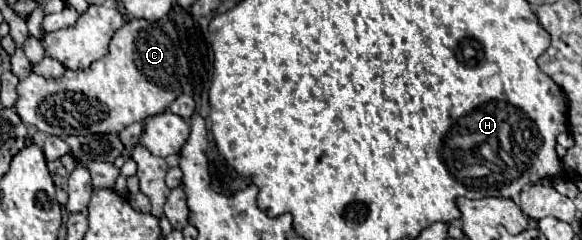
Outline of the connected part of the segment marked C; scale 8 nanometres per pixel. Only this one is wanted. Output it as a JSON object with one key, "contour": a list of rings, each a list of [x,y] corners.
{"contour":[[[162,18],[162,20],[128,20],[116,34],[114,34],[114,38],[112,38],[112,42],[110,42],[110,52],[102,58],[102,60],[96,60],[90,68],[86,68],[86,70],[66,70],[64,72],[64,76],[60,76],[60,78],[50,78],[50,80],[46,80],[46,78],[42,78],[42,76],[38,76],[38,74],[30,74],[26,80],[22,80],[20,84],[18,84],[18,94],[20,94],[20,98],[18,98],[18,102],[16,102],[16,112],[18,112],[18,116],[24,120],[24,124],[26,126],[34,126],[34,128],[38,128],[40,132],[46,132],[46,134],[52,134],[52,136],[58,136],[58,138],[68,138],[68,136],[72,136],[72,134],[80,134],[80,136],[88,136],[88,134],[108,134],[108,132],[120,132],[120,130],[124,130],[126,126],[130,126],[130,124],[134,124],[134,122],[142,122],[142,120],[146,120],[146,118],[150,118],[150,116],[156,116],[156,114],[162,114],[172,102],[174,102],[174,98],[176,96],[180,96],[182,94],[182,86],[184,86],[184,82],[186,82],[186,78],[188,78],[188,70],[190,70],[190,66],[188,66],[188,60],[186,60],[186,56],[184,56],[184,52],[182,52],[182,48],[180,48],[180,42],[178,42],[178,36],[176,36],[176,28],[174,28],[174,24],[168,20],[168,18]]]}

